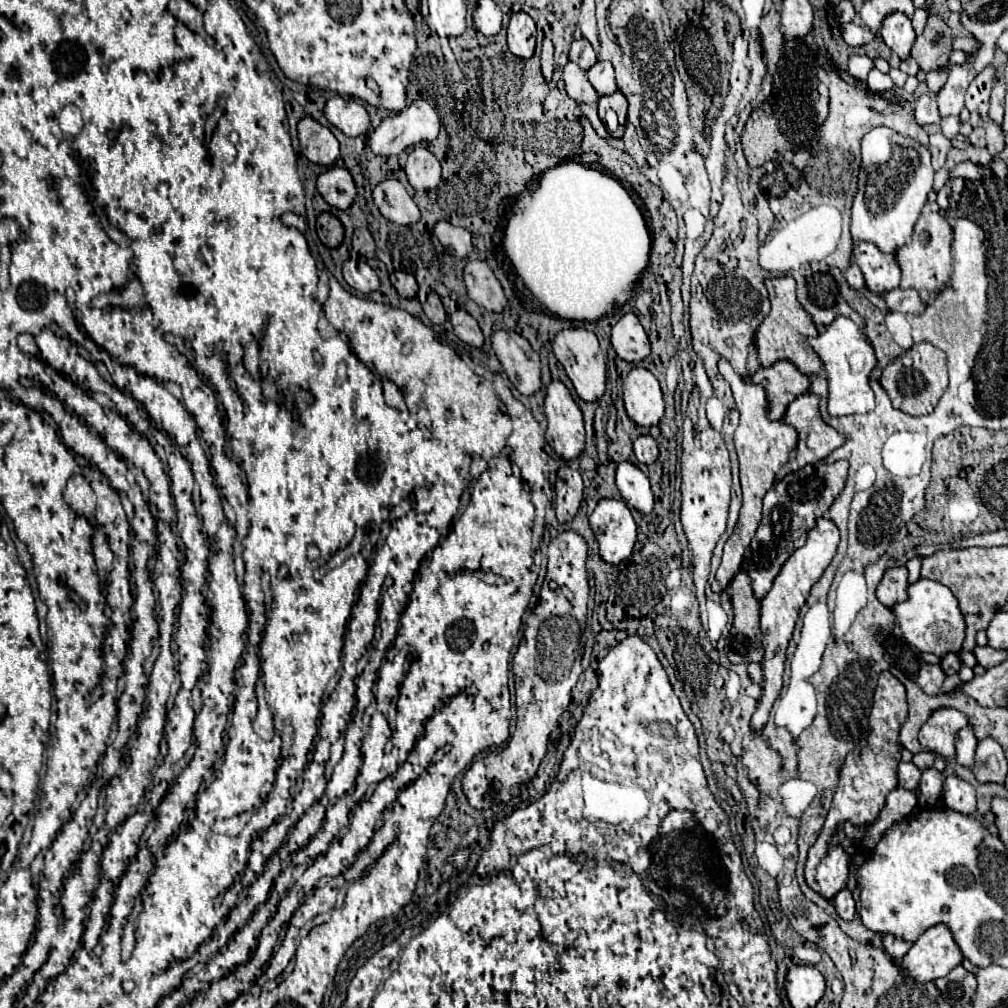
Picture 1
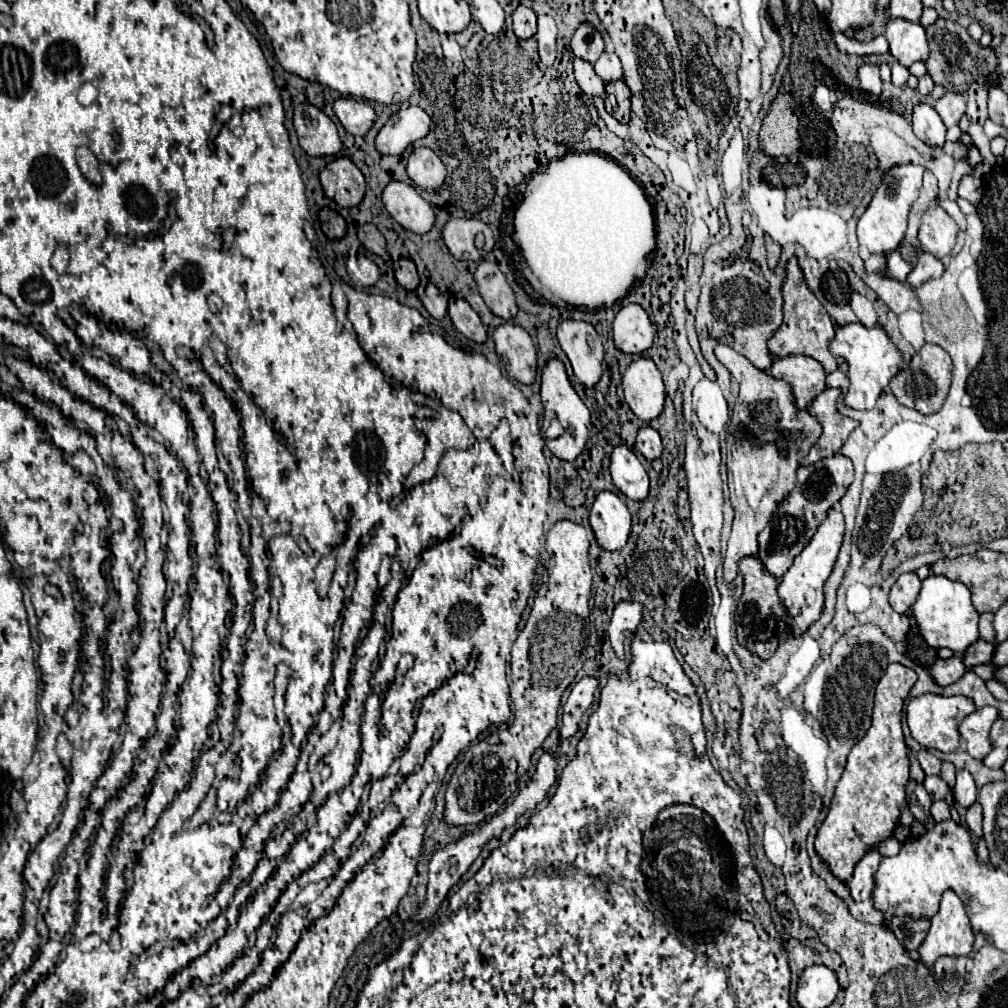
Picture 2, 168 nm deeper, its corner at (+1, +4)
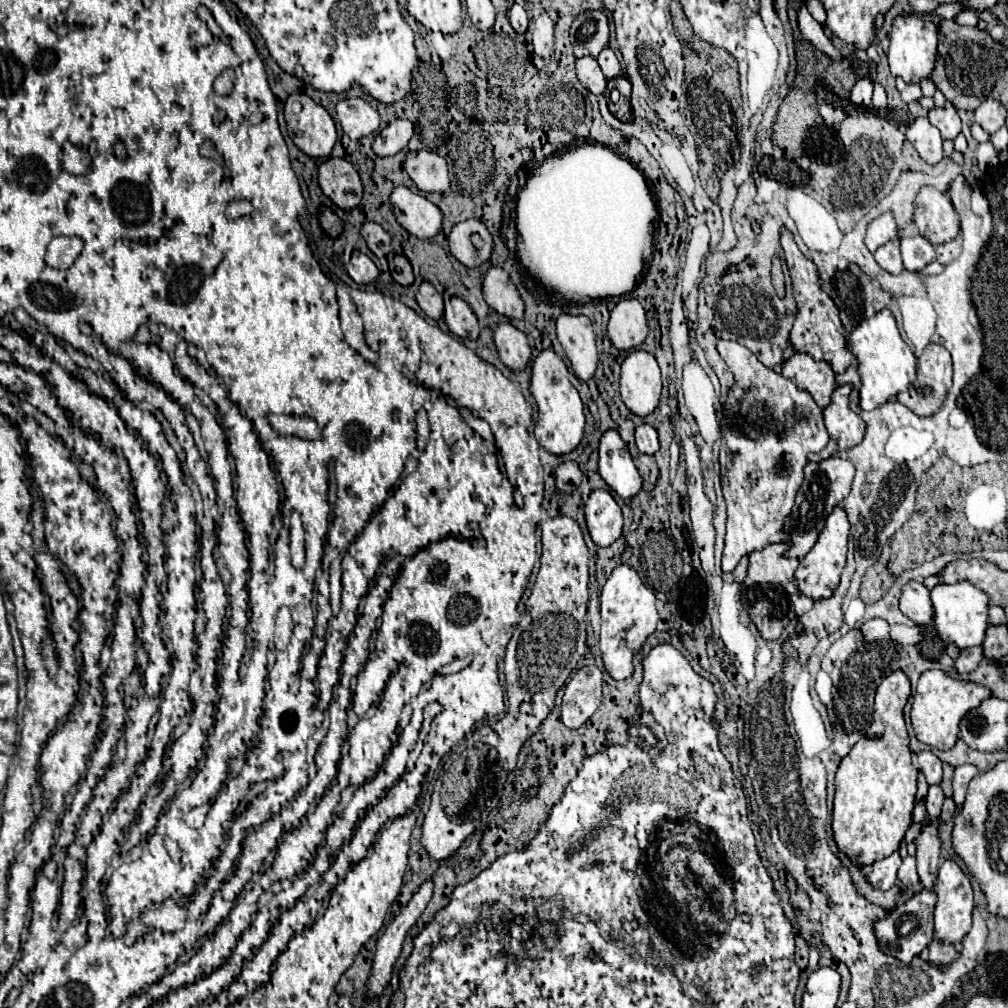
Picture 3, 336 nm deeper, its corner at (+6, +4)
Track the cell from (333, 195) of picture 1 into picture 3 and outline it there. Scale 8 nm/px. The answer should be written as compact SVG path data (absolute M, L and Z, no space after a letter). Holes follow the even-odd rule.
M328 158L318 168L322 192L342 210L352 210L362 200L362 182L354 166L344 158Z

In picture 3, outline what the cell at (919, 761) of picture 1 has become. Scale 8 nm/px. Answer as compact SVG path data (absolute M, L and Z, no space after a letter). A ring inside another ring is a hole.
M928 750L920 752L918 754L918 764L920 764L920 770L924 772L928 784L940 784L940 780L942 780L942 762L940 762L938 756L934 756Z

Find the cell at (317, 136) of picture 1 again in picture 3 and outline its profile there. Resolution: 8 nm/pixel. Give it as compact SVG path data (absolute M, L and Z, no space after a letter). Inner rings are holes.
M290 94L284 104L288 134L294 144L312 158L328 158L336 144L336 128L330 114L310 96Z

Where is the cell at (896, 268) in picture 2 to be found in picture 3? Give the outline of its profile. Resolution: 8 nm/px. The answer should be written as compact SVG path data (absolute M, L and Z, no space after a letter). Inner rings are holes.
M922 236L902 238L900 250L902 250L904 268L910 270L910 272L920 272L926 264L930 264L936 258L934 246Z

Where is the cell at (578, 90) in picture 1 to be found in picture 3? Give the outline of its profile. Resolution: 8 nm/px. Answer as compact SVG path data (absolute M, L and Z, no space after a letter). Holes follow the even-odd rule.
M586 56L576 60L576 74L586 90L590 90L592 94L604 94L606 78L602 76L602 70L598 68L598 62L594 58Z

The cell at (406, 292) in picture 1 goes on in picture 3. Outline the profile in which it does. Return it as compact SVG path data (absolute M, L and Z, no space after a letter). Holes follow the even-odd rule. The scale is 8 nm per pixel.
M394 256L390 260L390 274L392 278L402 284L402 286L410 286L414 282L414 274L412 274L412 266L408 262L406 256Z

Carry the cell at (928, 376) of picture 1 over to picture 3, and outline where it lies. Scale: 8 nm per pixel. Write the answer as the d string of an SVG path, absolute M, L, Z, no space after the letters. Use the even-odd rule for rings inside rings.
M928 344L918 356L916 380L898 400L918 416L932 416L940 410L952 386L952 360L944 346Z

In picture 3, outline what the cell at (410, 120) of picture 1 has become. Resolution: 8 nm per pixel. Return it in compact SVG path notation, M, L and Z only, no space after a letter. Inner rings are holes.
M398 118L390 122L376 138L372 144L372 150L376 156L394 156L402 148L406 148L408 140L414 136L414 124L410 120Z

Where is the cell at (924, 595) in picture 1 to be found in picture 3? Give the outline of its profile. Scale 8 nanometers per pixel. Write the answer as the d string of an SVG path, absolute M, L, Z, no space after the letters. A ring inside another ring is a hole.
M956 582L956 584L938 584L930 590L932 608L934 608L934 624L936 632L944 642L958 646L960 650L970 646L980 646L984 640L984 632L988 628L988 596L972 586L970 582Z

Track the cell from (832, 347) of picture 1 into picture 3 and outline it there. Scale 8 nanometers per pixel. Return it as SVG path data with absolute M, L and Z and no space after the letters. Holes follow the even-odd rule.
M880 310L872 318L866 318L858 324L846 338L848 350L858 360L858 376L860 376L860 392L858 402L862 410L874 410L884 404L890 394L898 394L908 388L908 384L916 376L916 358L906 342L900 338L896 322L890 310Z

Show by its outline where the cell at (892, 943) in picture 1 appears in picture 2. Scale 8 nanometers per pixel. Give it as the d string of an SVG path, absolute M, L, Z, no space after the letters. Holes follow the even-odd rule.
M895 916L891 920L891 930L895 932L897 940L911 952L917 950L925 940L925 934L929 930L929 920L927 918L911 920L911 916Z

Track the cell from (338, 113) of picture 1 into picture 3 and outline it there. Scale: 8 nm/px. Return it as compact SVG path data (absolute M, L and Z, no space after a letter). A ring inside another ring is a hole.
M346 98L336 104L336 116L344 134L352 140L370 136L380 126L378 112L362 98Z

